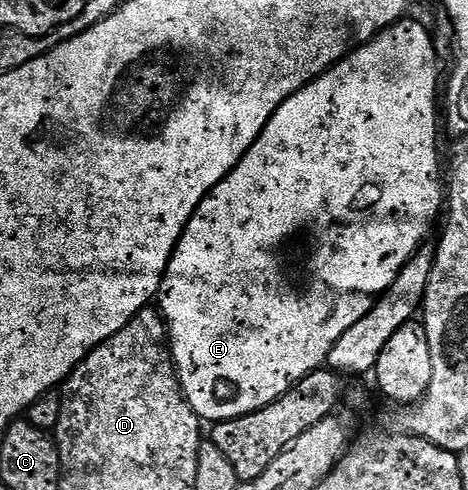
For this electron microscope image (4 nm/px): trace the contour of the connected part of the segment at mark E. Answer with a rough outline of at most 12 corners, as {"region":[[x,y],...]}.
{"region":[[403,18],[288,97],[156,304],[203,421],[323,367],[444,208]]}

